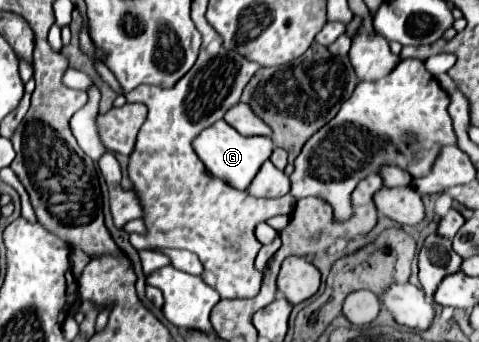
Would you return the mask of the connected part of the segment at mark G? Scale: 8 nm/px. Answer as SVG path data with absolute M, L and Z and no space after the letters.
M216 122L210 128L206 128L196 140L194 140L194 150L198 152L198 156L202 158L204 166L220 180L224 180L226 184L230 184L236 190L246 190L248 184L252 182L252 178L256 176L256 172L260 170L260 166L272 156L274 152L274 144L272 138L268 136L242 136L238 134L228 122Z

